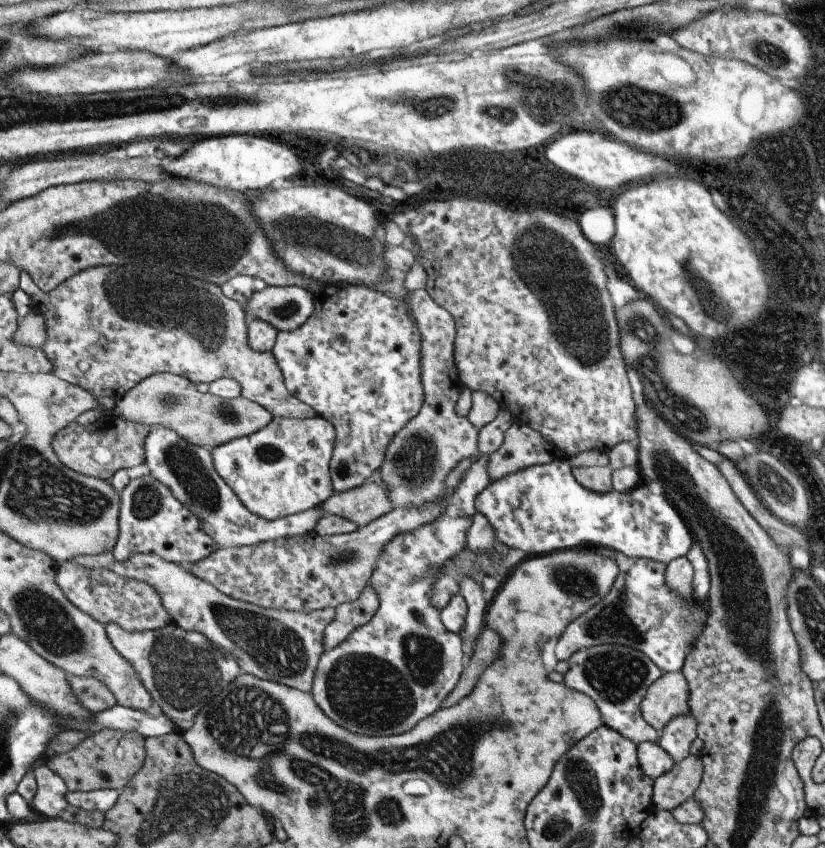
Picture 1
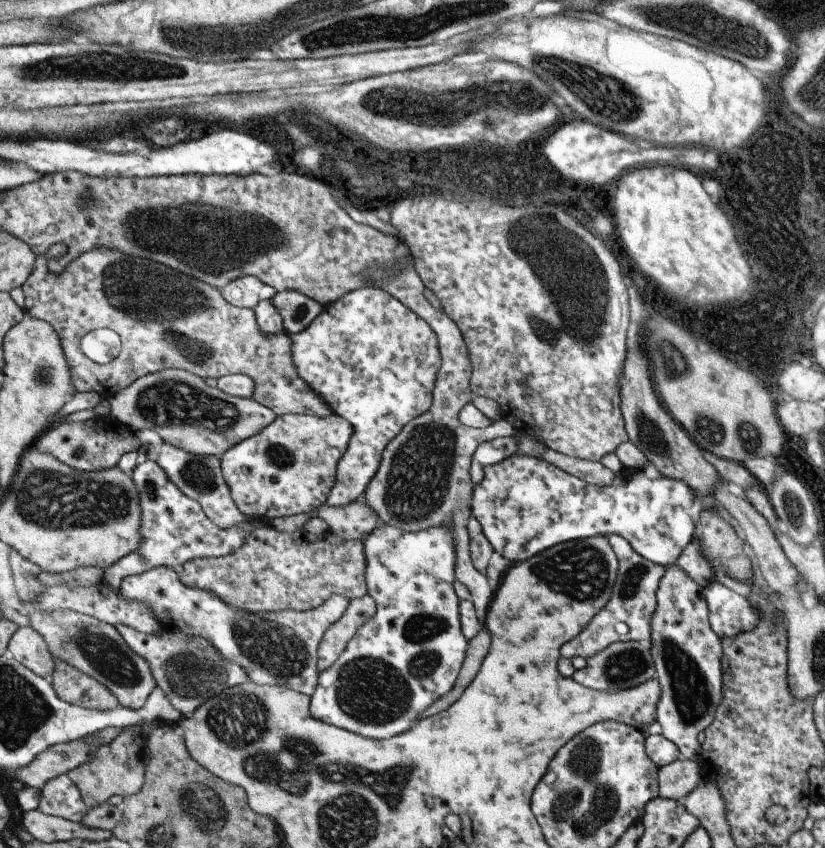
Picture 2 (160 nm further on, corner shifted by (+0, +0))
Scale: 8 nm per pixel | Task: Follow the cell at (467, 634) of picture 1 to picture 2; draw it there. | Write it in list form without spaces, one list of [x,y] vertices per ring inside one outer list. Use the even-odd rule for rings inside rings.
[[[411,254],[407,258],[403,258],[393,272],[387,272],[383,266],[367,266],[363,270],[365,286],[387,292],[393,296],[398,302],[401,302],[406,308],[409,308],[414,314],[417,314],[427,326],[433,330],[435,338],[437,338],[437,350],[439,352],[439,370],[435,374],[435,382],[431,392],[431,405],[426,412],[423,412],[417,418],[413,418],[407,422],[399,433],[385,446],[377,471],[374,478],[367,484],[365,491],[360,498],[363,502],[377,514],[377,517],[383,524],[399,528],[399,530],[407,530],[407,532],[417,532],[431,528],[431,526],[449,526],[451,530],[451,538],[455,540],[455,566],[454,580],[459,581],[471,595],[471,604],[474,610],[477,610],[477,619],[483,624],[489,602],[492,599],[493,591],[489,589],[486,582],[486,576],[480,574],[473,566],[468,552],[468,536],[465,528],[467,518],[470,516],[470,497],[474,490],[469,480],[469,466],[473,456],[473,452],[477,450],[477,446],[481,446],[483,442],[494,440],[495,438],[505,438],[512,436],[516,431],[515,428],[507,422],[506,419],[500,418],[497,422],[492,422],[490,426],[484,428],[467,427],[457,418],[459,410],[470,404],[473,398],[471,390],[469,390],[469,362],[467,362],[467,350],[465,350],[465,342],[457,326],[449,319],[445,312],[435,310],[422,296],[424,285],[421,283],[419,276],[415,273],[413,258]]]

